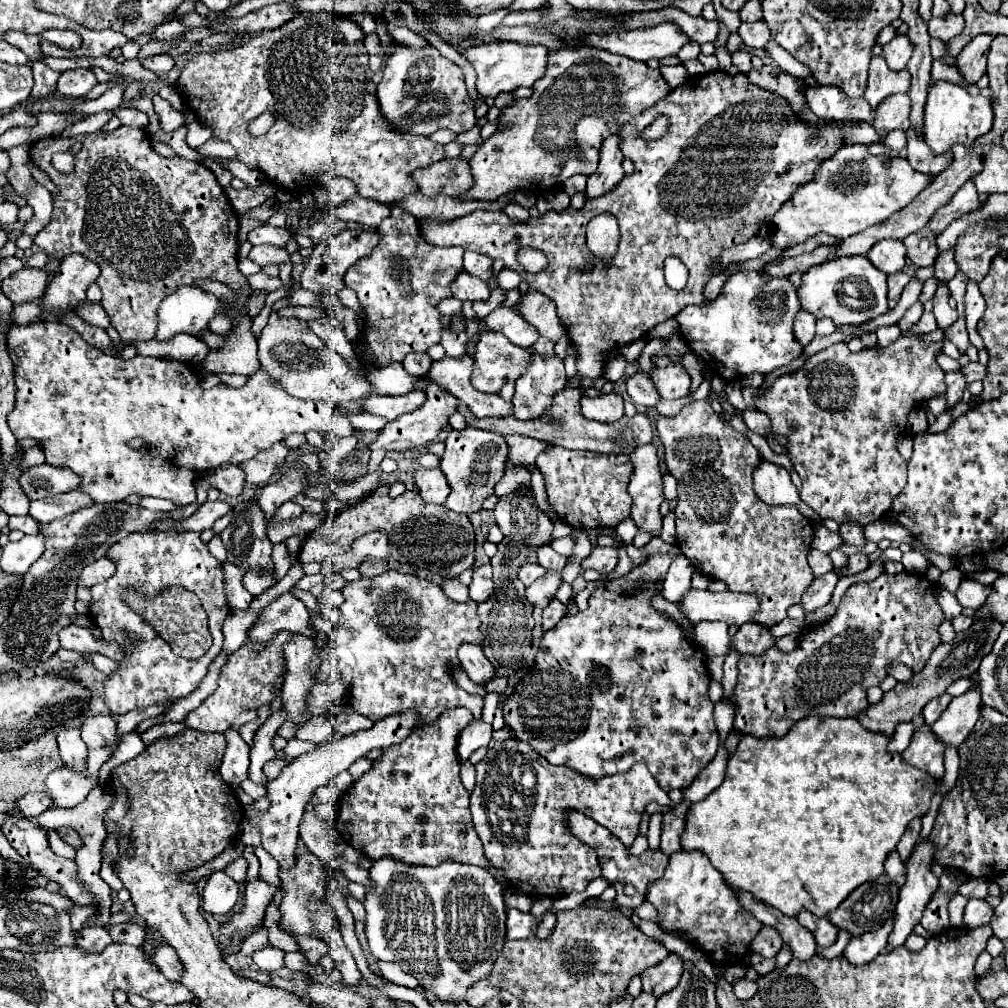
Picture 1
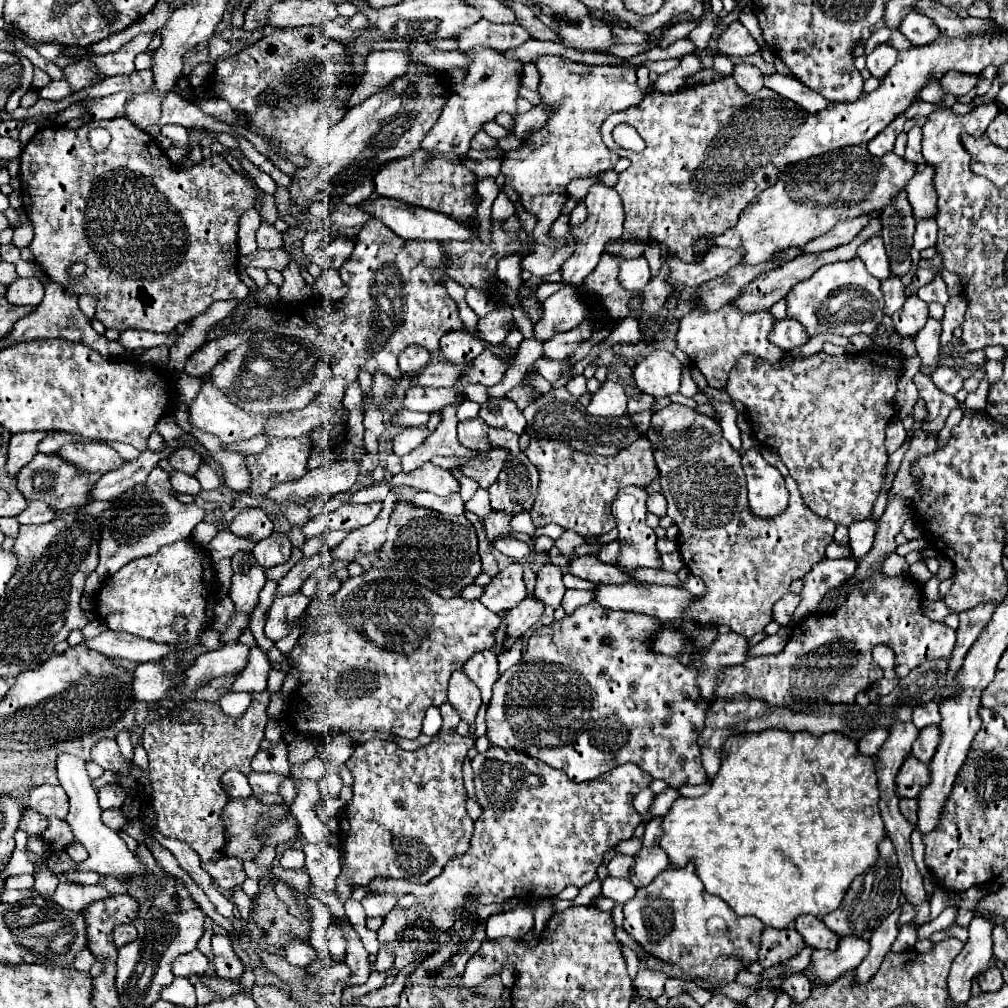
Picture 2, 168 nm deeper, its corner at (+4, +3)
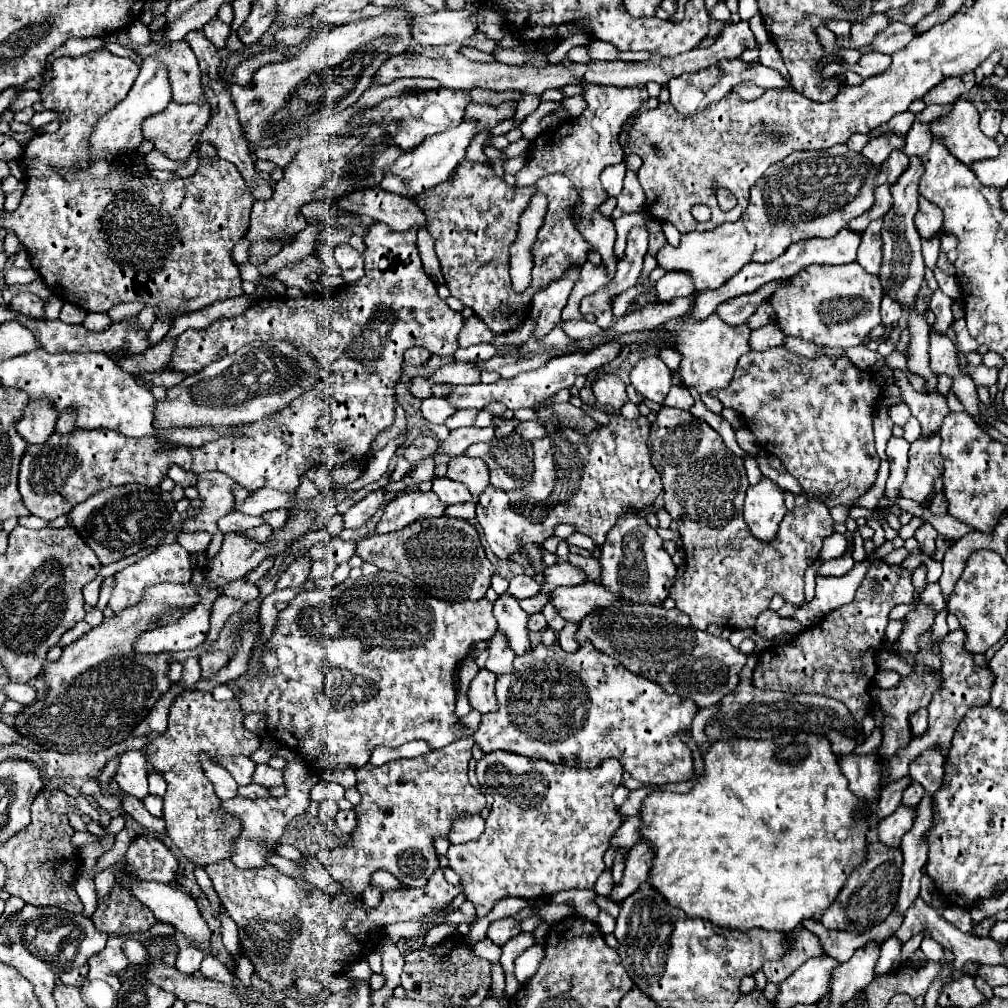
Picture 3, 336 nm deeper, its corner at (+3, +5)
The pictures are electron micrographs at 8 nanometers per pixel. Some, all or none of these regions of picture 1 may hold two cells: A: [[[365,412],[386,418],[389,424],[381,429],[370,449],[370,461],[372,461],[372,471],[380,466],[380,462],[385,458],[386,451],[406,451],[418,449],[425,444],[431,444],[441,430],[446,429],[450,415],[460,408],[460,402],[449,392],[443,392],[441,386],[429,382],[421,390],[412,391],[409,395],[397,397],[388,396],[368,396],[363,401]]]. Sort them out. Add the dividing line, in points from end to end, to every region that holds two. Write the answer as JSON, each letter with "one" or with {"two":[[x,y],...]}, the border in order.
{"A":{"two":[[423,388],[426,400],[421,406],[416,410],[400,414],[388,421]]}}

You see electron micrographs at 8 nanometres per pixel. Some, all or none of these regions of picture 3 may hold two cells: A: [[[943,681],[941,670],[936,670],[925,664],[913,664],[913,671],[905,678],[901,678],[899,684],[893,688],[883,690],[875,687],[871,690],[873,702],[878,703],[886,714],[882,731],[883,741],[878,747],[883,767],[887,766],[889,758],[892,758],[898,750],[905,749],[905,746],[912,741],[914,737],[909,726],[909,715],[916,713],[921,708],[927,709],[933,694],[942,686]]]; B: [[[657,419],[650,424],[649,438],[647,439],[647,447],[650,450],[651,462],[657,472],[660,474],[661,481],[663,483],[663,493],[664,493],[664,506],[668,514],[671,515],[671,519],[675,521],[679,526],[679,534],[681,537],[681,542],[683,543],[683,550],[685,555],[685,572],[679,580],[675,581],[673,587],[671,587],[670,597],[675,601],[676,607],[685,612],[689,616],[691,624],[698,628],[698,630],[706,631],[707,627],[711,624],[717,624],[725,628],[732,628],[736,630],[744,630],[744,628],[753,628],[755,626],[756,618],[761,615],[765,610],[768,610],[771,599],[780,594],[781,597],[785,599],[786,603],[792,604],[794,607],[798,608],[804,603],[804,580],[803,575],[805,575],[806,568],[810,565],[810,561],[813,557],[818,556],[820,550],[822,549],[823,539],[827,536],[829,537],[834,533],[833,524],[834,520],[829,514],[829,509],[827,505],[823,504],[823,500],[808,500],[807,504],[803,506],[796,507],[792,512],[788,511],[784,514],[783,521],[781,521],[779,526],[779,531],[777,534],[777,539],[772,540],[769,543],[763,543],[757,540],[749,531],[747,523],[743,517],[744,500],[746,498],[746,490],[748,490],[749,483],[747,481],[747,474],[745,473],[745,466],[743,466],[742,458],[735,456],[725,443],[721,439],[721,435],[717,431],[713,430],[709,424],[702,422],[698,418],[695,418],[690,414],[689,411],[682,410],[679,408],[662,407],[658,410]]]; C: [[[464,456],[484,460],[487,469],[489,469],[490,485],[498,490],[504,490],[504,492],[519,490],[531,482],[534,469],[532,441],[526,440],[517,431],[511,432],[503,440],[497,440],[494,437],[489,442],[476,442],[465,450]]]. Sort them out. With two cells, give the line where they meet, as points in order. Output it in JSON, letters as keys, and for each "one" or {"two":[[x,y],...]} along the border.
{"A":"one","B":"one","C":"one"}

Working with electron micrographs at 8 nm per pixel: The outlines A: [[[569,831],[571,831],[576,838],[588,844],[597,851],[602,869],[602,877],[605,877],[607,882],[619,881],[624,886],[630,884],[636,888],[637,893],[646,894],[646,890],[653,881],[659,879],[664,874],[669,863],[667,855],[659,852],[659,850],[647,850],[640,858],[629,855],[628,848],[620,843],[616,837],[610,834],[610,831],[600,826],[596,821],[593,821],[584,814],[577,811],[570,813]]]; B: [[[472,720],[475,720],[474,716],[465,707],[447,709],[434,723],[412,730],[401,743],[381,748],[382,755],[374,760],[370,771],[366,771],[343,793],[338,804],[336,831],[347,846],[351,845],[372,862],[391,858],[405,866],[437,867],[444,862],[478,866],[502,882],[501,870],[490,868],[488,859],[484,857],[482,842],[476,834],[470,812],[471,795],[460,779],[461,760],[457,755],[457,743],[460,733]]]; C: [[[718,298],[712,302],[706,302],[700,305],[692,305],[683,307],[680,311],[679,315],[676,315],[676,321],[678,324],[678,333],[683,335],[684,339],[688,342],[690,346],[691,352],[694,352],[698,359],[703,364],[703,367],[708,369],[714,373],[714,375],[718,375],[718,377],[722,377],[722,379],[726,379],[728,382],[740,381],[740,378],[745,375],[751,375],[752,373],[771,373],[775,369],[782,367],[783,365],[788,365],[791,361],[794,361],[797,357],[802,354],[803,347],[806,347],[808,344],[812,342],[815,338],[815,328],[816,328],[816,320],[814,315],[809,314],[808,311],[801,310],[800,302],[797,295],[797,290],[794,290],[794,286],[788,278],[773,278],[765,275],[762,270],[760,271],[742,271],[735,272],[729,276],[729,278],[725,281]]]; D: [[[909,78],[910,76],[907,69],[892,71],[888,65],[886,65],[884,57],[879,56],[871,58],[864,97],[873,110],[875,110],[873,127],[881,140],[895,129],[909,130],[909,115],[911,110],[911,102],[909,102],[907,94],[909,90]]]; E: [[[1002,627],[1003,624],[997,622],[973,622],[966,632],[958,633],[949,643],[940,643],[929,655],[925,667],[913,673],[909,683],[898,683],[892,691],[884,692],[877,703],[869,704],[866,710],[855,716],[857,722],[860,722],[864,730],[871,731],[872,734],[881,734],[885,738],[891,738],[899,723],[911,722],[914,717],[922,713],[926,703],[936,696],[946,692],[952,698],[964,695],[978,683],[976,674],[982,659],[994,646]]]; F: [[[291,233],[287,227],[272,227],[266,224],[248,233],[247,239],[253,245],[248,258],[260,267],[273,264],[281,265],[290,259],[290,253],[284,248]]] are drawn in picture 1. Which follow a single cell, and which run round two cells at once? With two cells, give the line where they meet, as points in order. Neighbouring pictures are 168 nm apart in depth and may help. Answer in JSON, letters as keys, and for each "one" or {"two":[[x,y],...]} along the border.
{"A":"one","B":"one","C":{"two":[[801,310],[793,317],[791,331],[792,336],[802,348]]},"D":{"two":[[906,94],[902,92],[890,94],[875,110]]},"E":{"two":[[975,676],[957,678],[946,688],[947,691]]},"F":{"two":[[253,246],[265,243],[283,248]]}}

